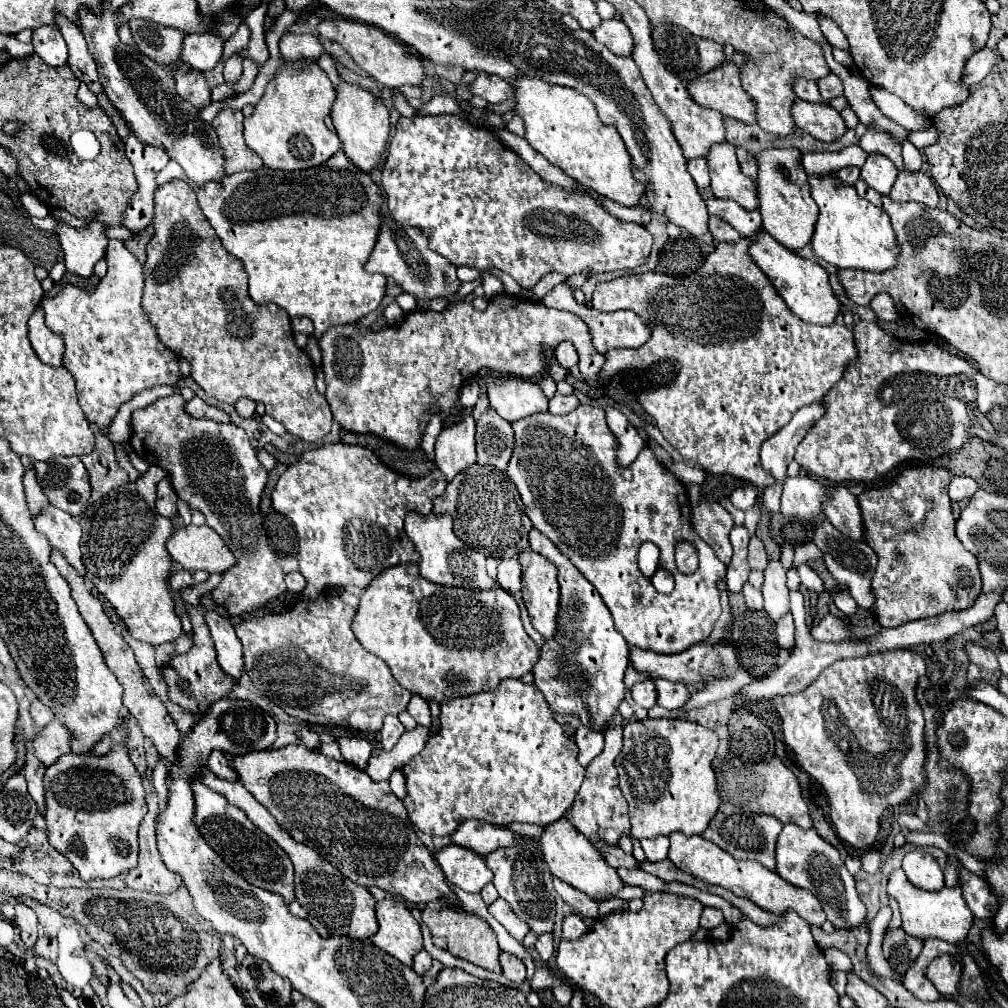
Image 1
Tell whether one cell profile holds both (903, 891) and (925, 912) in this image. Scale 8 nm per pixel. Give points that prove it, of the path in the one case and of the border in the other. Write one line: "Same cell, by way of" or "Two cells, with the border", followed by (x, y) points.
Same cell, by way of (917, 899)

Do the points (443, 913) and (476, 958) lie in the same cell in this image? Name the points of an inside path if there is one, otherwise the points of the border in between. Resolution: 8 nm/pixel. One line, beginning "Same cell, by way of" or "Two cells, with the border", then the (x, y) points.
Same cell, by way of (463, 924)

